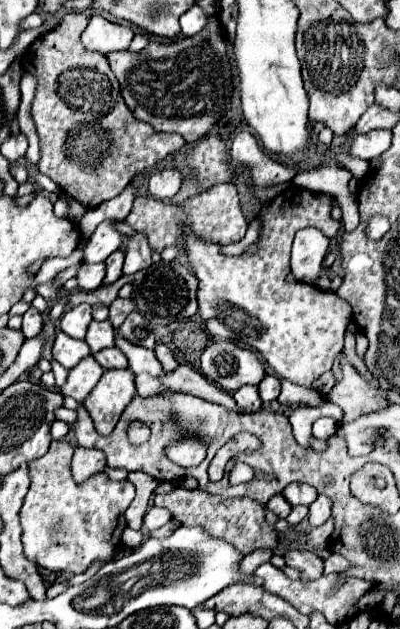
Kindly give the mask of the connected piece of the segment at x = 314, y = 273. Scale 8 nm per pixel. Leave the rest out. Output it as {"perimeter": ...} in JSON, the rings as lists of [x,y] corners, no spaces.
{"perimeter":[[[314,227],[300,229],[292,245],[292,261],[290,261],[292,275],[298,281],[302,279],[316,281],[322,271],[326,249],[328,249],[328,237],[320,229]]]}

